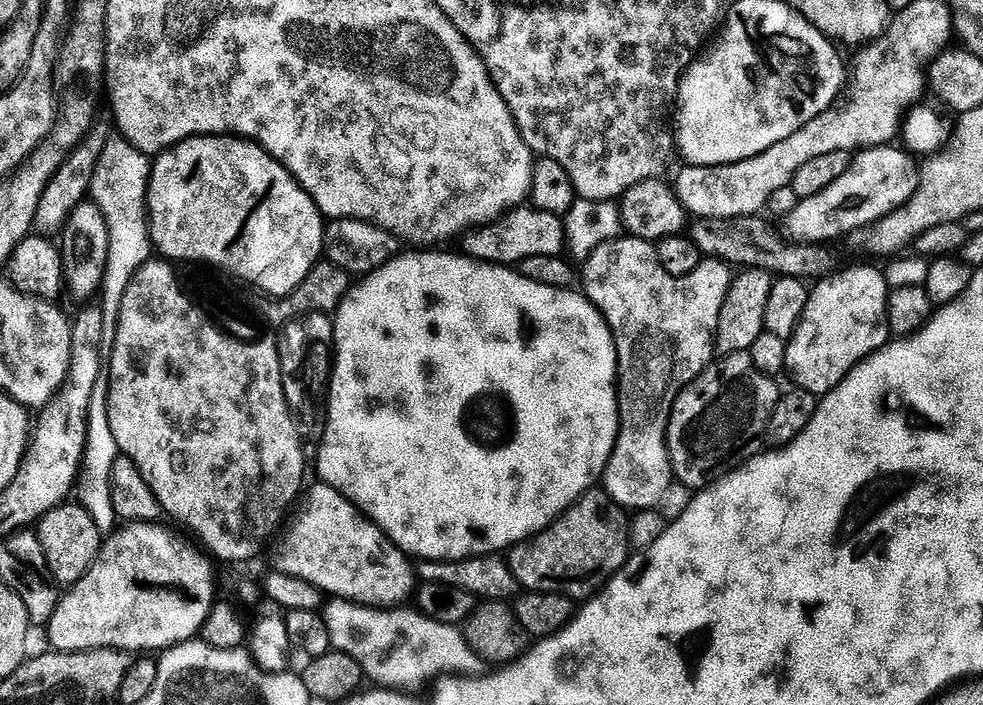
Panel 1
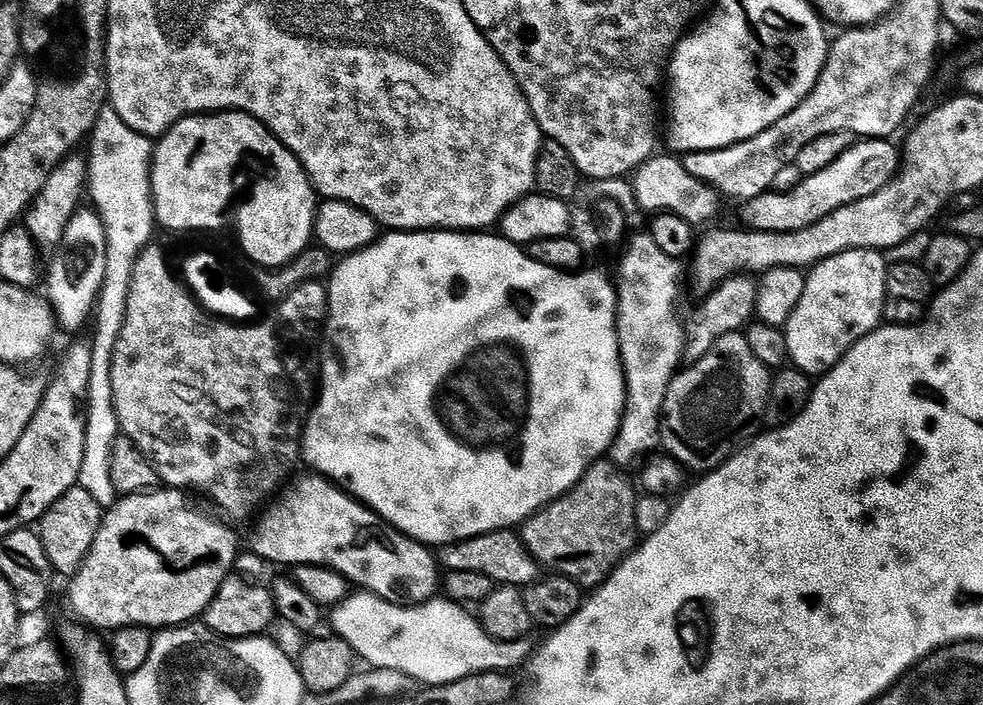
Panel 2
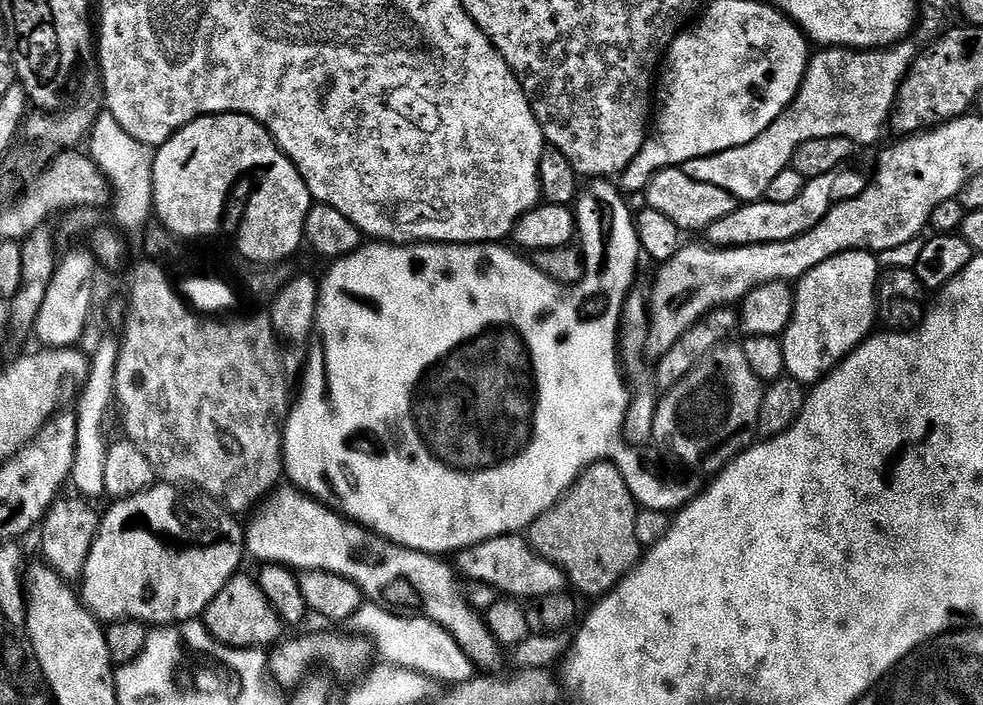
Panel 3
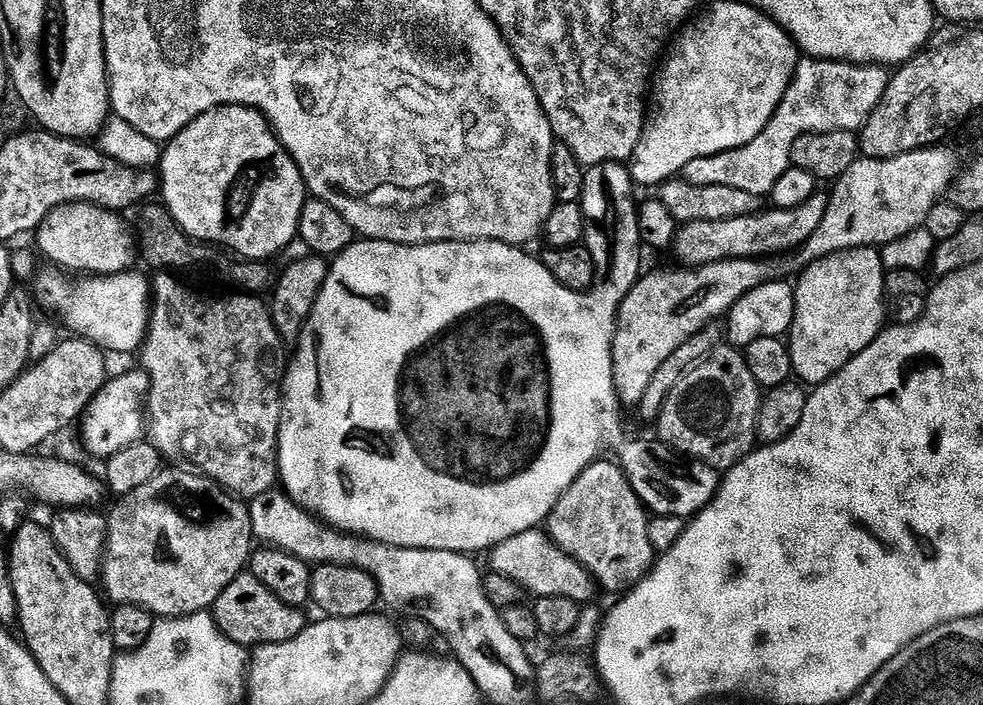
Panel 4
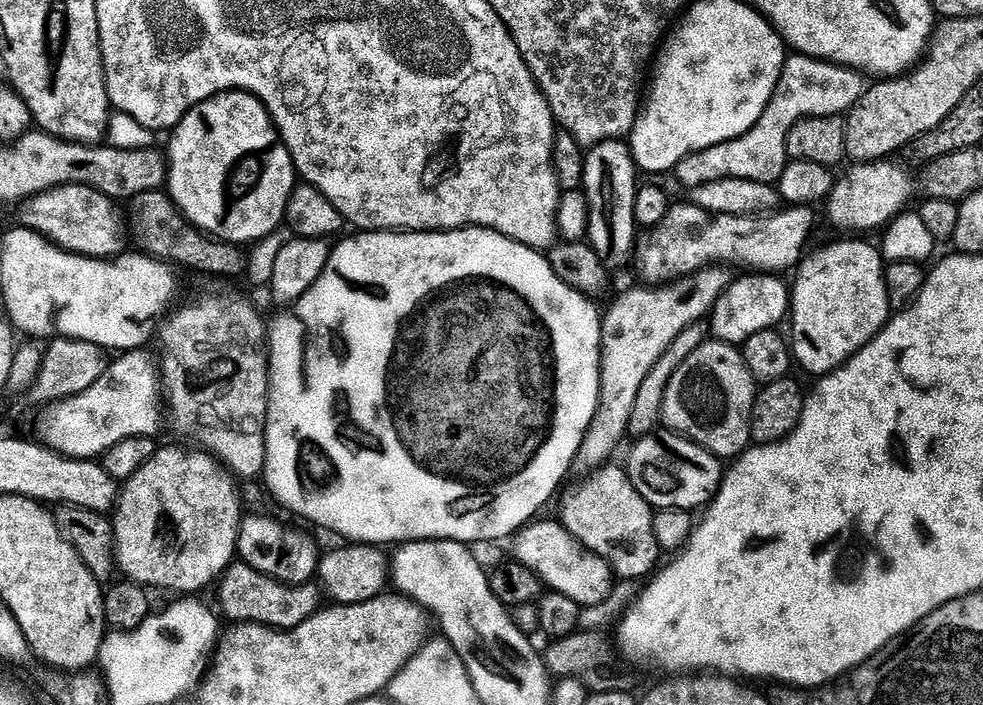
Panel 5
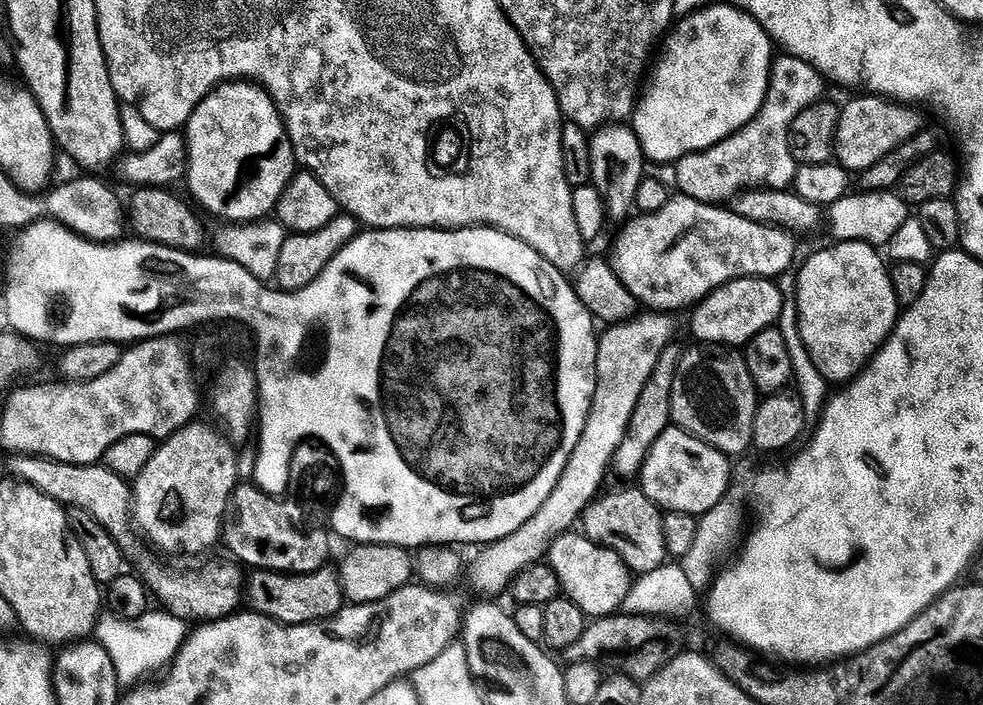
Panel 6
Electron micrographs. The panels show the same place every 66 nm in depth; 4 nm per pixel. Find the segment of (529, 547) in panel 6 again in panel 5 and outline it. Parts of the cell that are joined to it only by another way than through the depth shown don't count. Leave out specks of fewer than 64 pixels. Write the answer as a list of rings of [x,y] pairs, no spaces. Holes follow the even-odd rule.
[[[722,268],[704,269],[686,279],[663,285],[658,291],[638,288],[620,297],[600,322],[600,402],[584,436],[573,471],[593,473],[610,459],[627,437],[638,391],[672,342],[690,325],[705,319],[731,284]]]

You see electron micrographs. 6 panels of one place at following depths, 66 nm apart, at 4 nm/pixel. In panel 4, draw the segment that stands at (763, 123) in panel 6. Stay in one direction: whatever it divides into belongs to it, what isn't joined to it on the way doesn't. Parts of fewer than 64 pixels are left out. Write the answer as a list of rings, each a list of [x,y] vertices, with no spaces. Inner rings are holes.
[[[800,59],[782,102],[774,110],[770,122],[766,122],[762,134],[758,134],[754,142],[746,142],[746,146],[736,148],[734,188],[761,198],[767,197],[790,167],[790,150],[798,138],[808,132],[859,133],[864,127],[860,116],[870,115],[880,104],[876,100],[876,92],[864,92],[864,88],[856,88],[856,84],[852,84],[856,76],[860,76],[860,80],[868,80],[868,72],[852,72],[852,64],[847,62],[836,68],[836,72],[840,72],[840,80],[836,80],[836,84],[828,80],[828,92],[824,92],[824,60]]]

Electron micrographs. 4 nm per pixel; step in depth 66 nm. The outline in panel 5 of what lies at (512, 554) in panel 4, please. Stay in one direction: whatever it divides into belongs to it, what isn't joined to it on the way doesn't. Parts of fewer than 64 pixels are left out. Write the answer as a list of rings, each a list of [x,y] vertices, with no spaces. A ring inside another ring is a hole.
[[[561,521],[537,522],[525,525],[515,535],[513,559],[534,572],[555,595],[574,601],[580,608],[598,606],[607,601],[614,591],[614,573],[605,560],[579,544]]]

